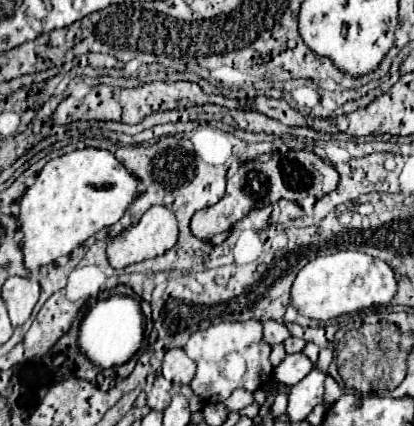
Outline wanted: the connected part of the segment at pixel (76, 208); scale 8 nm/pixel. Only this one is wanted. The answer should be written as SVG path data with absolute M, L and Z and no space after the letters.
M86 147L50 159L38 173L36 183L20 199L18 221L24 233L24 265L30 271L50 265L56 259L70 255L72 249L104 227L118 223L128 205L136 199L136 185L138 179L106 149Z

